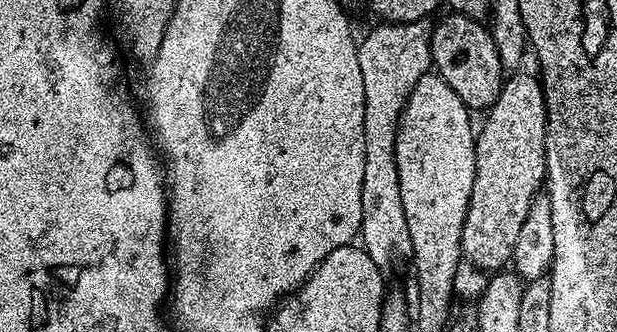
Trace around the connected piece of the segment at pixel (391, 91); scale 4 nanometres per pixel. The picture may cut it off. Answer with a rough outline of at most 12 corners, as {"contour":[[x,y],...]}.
{"contour":[[377,24],[364,77],[361,246],[389,269],[412,248],[398,118],[431,70],[431,24]]}

